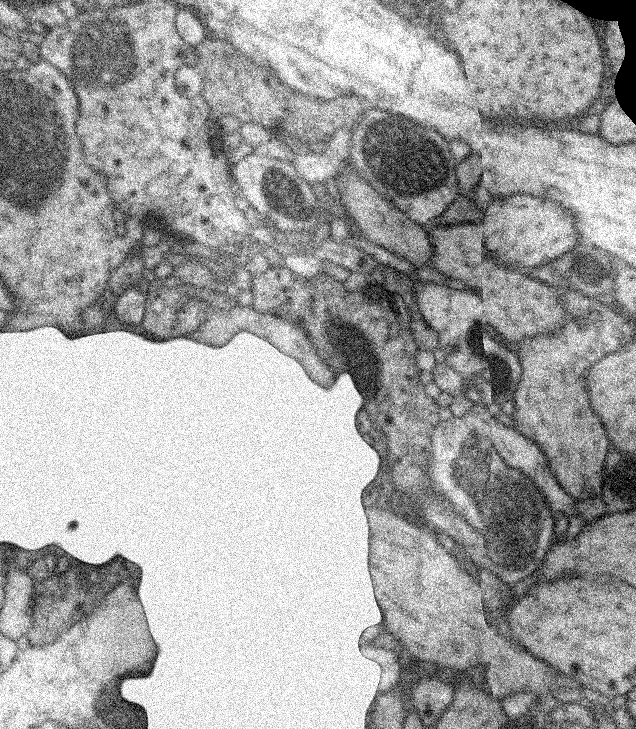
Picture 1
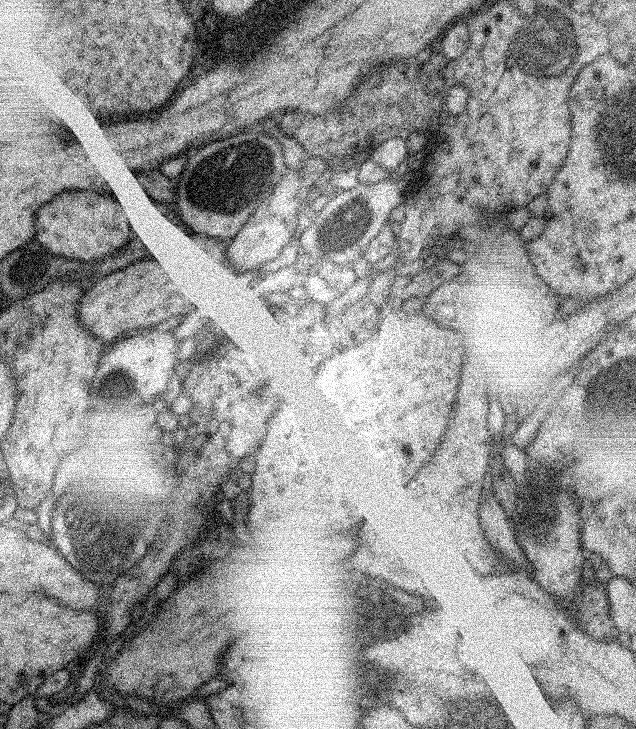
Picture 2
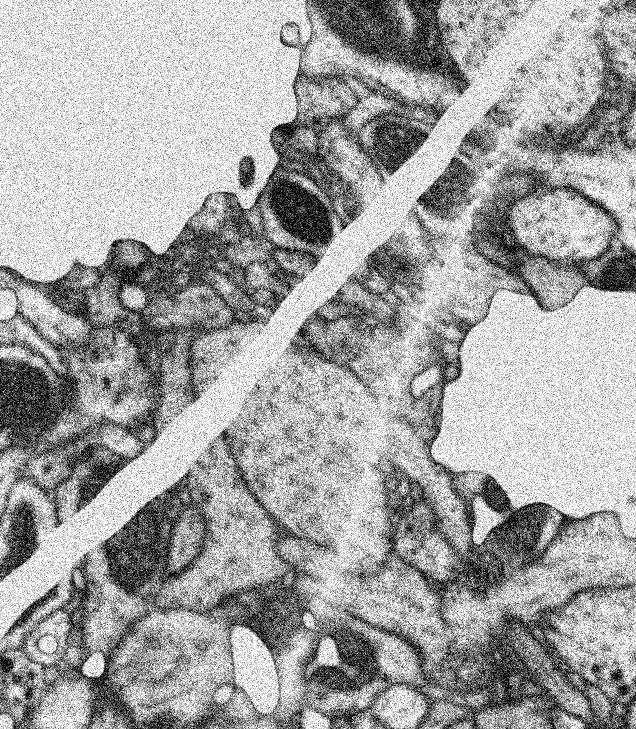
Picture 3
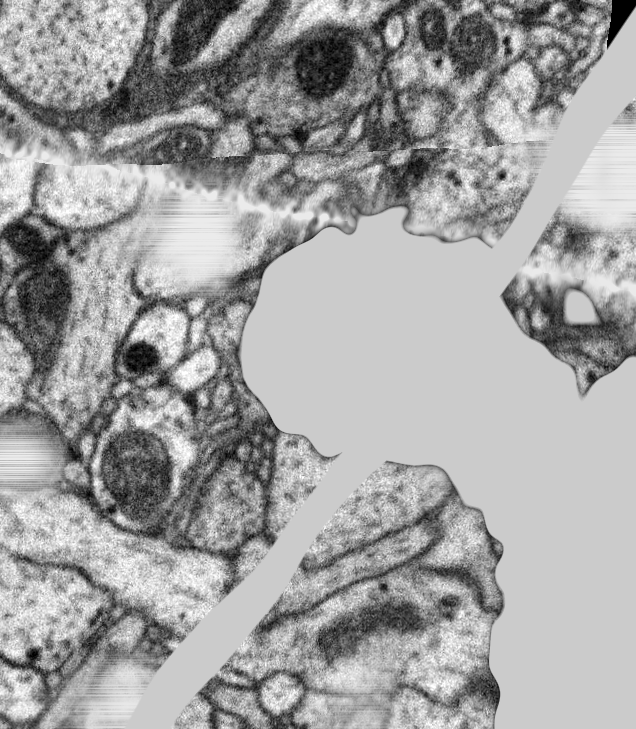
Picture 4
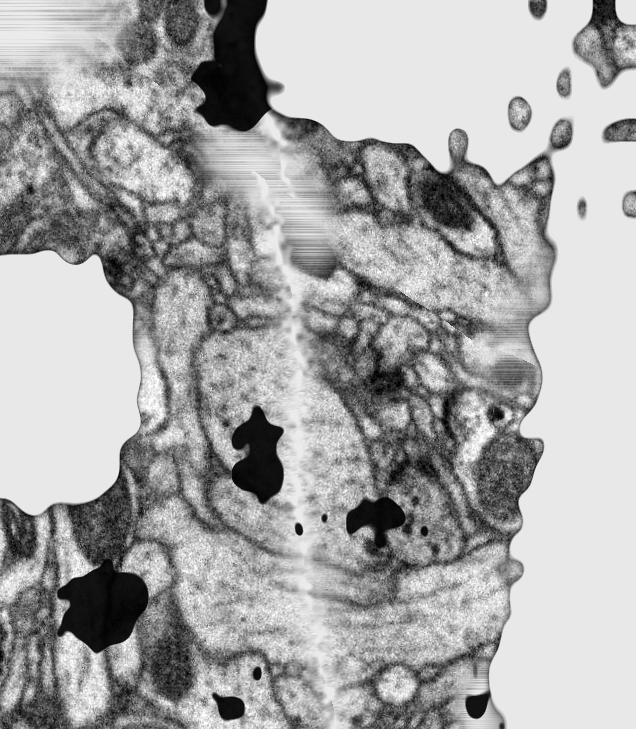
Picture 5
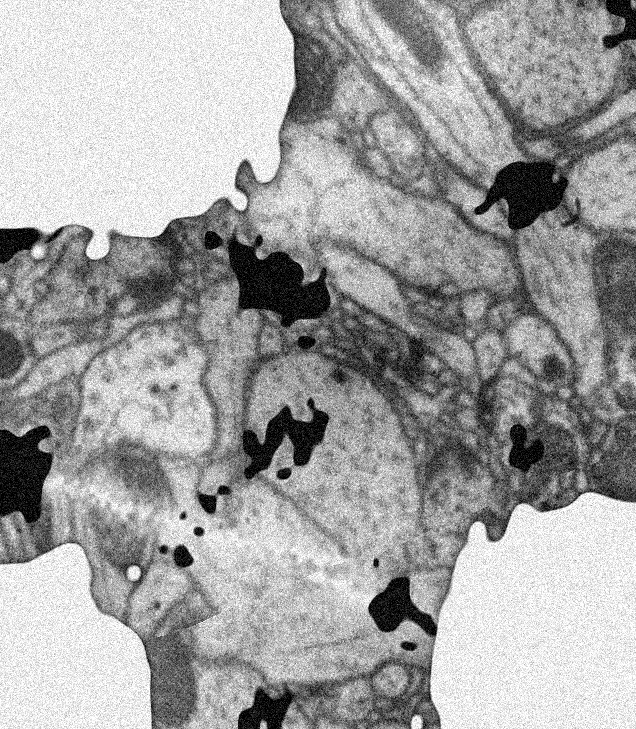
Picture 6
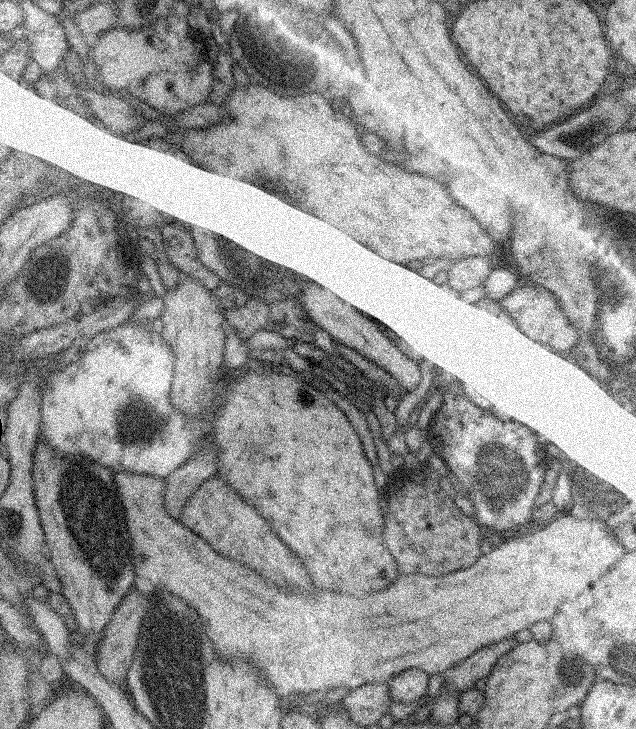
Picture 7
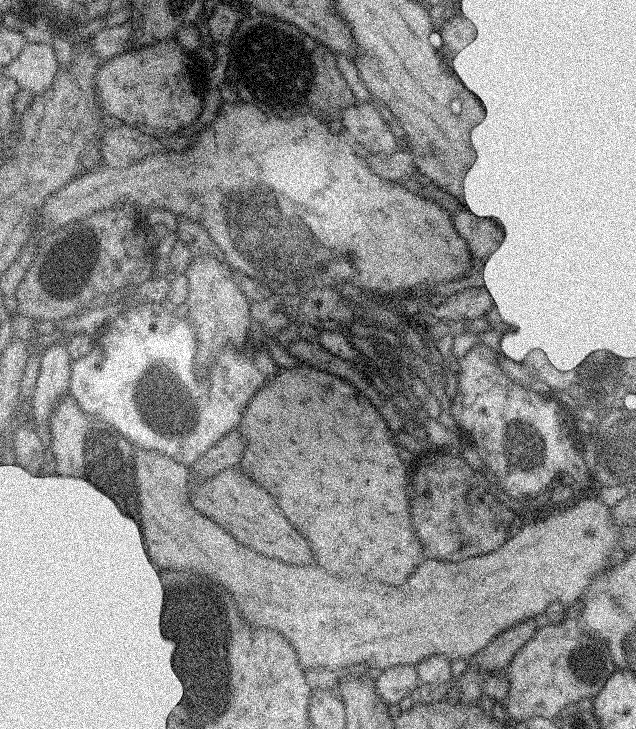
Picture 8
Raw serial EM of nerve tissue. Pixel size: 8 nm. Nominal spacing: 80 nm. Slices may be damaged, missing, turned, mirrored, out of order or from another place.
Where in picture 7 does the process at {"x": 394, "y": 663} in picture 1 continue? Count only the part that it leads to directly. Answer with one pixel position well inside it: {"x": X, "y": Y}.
{"x": 410, "y": 685}

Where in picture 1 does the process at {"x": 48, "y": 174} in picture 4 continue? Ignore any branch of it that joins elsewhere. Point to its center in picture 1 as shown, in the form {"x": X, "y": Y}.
{"x": 527, "y": 233}

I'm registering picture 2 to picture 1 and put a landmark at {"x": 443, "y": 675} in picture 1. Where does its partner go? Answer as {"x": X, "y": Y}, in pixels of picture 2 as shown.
{"x": 173, "y": 716}

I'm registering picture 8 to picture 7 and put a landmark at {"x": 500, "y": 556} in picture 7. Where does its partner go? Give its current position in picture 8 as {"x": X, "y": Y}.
{"x": 519, "y": 540}

